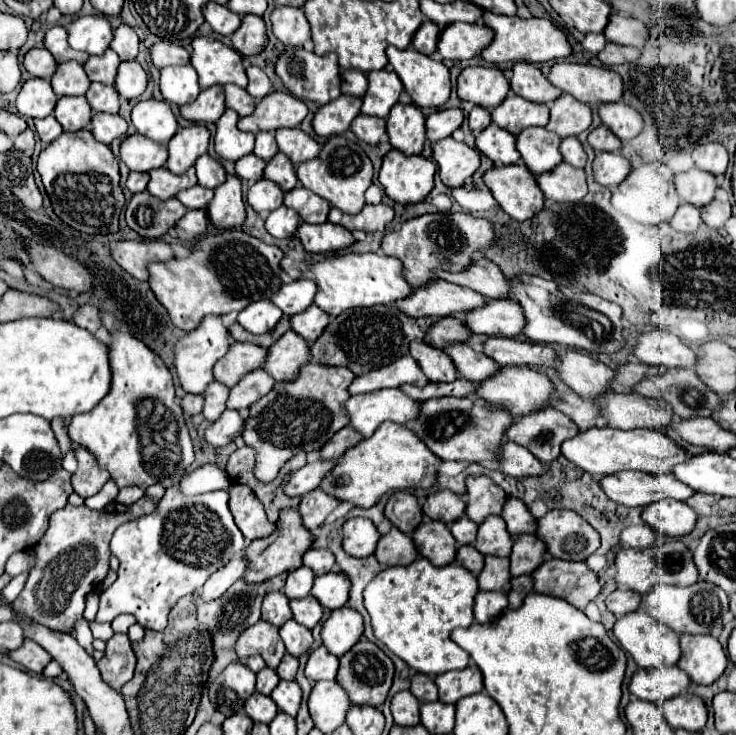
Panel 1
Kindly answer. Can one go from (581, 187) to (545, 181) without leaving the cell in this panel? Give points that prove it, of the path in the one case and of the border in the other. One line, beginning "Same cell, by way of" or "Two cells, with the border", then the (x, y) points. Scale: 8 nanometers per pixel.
Same cell, by way of (563, 184)

